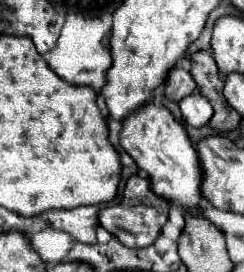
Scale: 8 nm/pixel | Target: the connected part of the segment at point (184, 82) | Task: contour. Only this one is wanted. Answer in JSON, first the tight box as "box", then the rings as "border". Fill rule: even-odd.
{"box":[165,65,197,103],"border":[[[175,65],[169,73],[167,73],[167,79],[165,79],[165,95],[171,99],[171,101],[175,101],[175,103],[179,103],[179,99],[181,97],[185,97],[185,95],[191,95],[195,89],[197,89],[197,85],[195,85],[195,79],[191,77],[191,73],[187,71],[187,67],[181,67],[181,65]]]}

